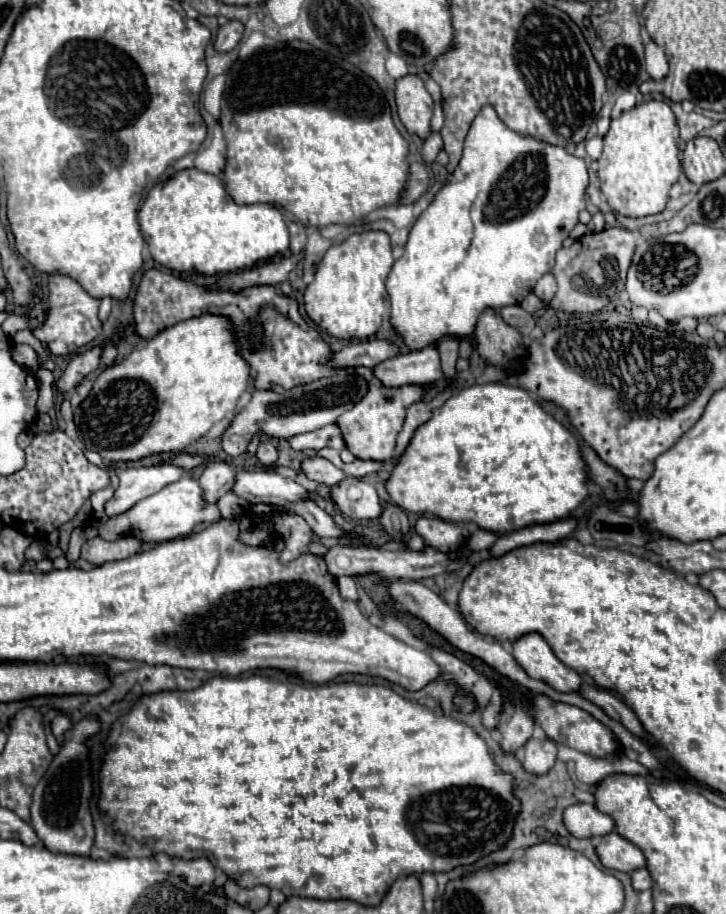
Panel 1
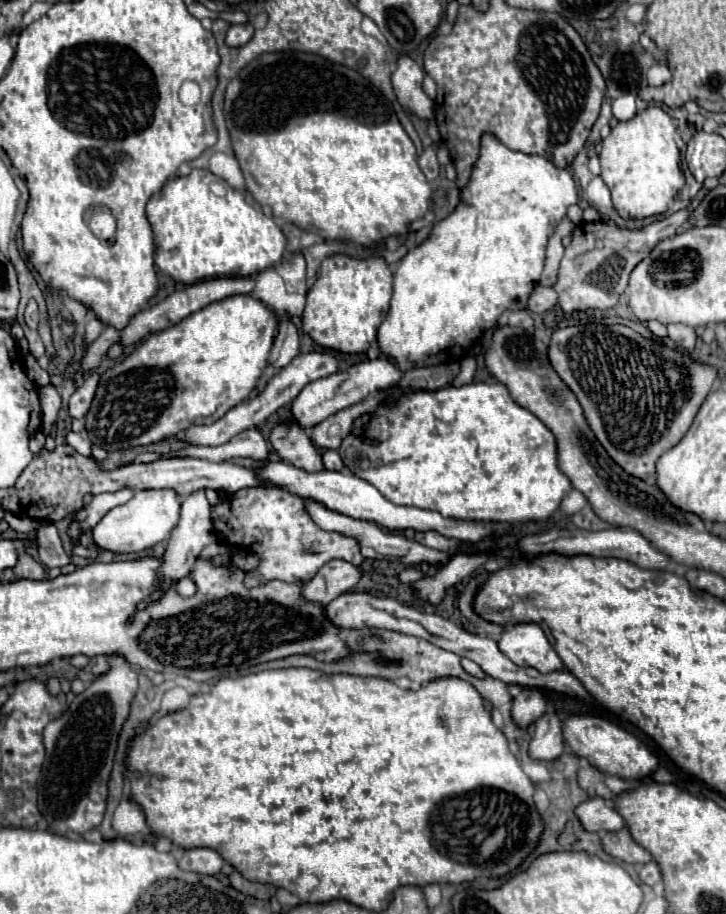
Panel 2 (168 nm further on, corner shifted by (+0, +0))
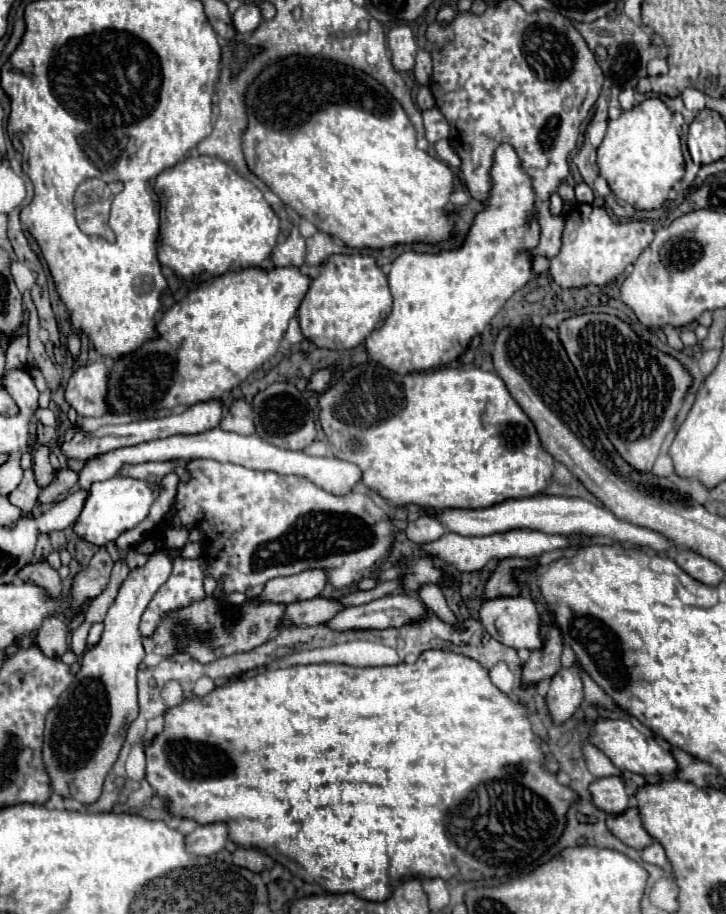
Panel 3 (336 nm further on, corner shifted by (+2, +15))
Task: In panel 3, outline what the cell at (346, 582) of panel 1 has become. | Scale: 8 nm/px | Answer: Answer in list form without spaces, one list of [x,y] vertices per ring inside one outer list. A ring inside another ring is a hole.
[[[316,596],[312,600],[302,600],[288,604],[286,608],[286,620],[290,624],[324,624],[332,620],[338,612],[342,612],[346,606],[342,604],[340,598],[326,598],[326,596]]]

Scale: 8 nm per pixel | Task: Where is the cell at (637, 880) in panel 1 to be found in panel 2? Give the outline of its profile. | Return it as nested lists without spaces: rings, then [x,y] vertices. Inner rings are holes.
[[[650,861],[646,865],[640,867],[640,879],[646,883],[646,885],[656,885],[662,881],[662,873],[660,873],[660,867],[656,861]]]

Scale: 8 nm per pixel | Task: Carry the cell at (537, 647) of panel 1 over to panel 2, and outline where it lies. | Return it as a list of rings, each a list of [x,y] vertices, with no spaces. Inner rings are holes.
[[[518,623],[502,631],[498,641],[500,651],[520,667],[534,667],[540,673],[562,669],[562,661],[548,643],[538,623]]]

